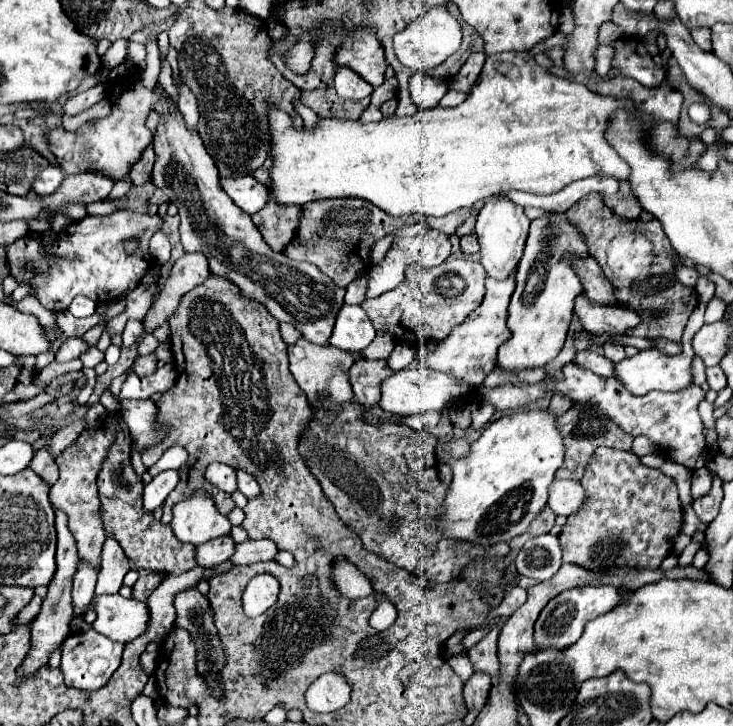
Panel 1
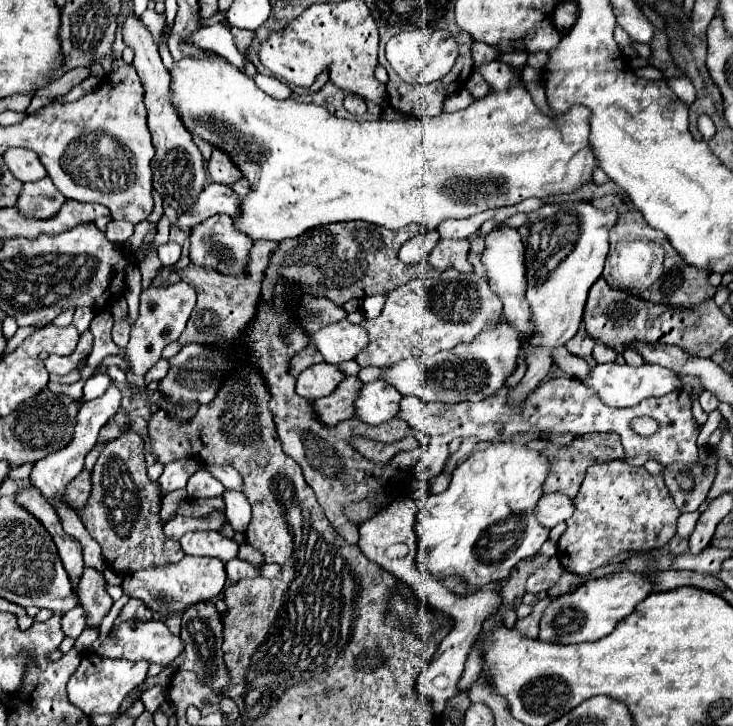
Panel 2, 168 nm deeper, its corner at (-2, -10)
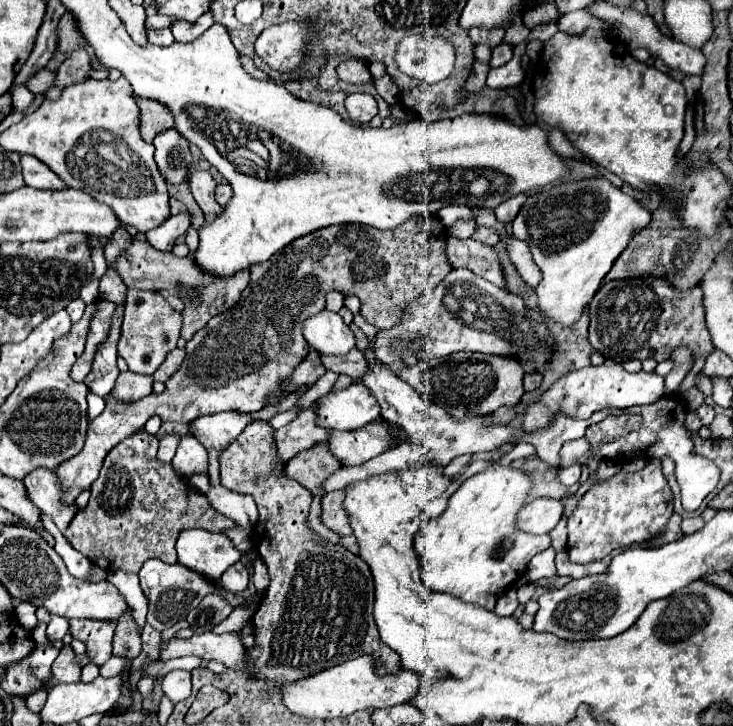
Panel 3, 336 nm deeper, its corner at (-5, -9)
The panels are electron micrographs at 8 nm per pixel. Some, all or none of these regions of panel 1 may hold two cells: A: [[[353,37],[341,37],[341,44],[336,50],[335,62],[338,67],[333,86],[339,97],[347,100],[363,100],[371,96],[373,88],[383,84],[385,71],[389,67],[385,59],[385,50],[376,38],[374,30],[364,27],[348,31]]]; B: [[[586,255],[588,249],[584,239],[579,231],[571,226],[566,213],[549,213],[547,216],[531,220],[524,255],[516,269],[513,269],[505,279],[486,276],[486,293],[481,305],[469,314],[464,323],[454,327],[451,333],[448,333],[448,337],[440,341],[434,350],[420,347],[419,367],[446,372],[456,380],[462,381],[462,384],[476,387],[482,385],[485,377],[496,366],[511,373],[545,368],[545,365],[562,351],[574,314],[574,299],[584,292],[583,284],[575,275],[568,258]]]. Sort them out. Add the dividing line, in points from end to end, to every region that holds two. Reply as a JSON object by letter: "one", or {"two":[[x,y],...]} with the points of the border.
{"A":{"two":[[338,68],[347,67],[354,69],[374,87]]},"B":{"two":[[517,267],[515,286],[507,305],[505,321],[509,335],[497,347],[497,365]]}}

